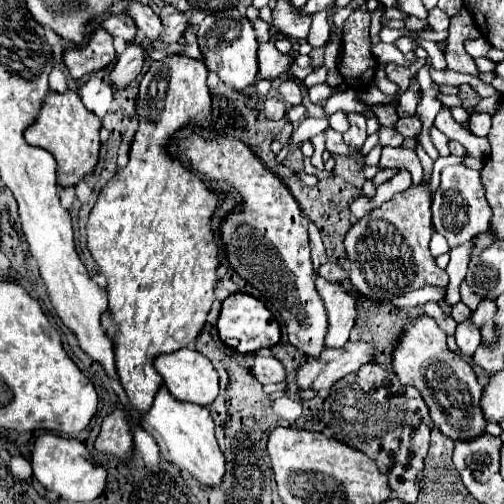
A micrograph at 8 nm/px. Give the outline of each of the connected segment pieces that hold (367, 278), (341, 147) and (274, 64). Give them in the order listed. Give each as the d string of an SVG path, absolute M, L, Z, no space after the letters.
M423 183L409 187L401 195L383 203L379 209L367 213L345 235L353 287L371 301L391 299L409 287L447 287L447 273L437 267L435 257L429 253L431 233L431 193Z
M327 127L327 129L325 129L325 147L327 147L329 153L337 153L337 155L355 153L351 147L347 147L347 145L343 143L341 133L337 133L333 127Z
M261 43L259 51L257 51L257 59L259 59L259 79L277 79L281 73L287 71L289 67L289 55L277 51L271 43Z

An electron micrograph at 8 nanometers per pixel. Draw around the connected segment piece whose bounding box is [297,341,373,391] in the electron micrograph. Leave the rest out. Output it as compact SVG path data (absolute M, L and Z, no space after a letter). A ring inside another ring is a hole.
M349 341L339 349L323 349L319 359L307 357L297 369L299 389L329 389L337 379L357 371L373 357L373 347L363 341Z

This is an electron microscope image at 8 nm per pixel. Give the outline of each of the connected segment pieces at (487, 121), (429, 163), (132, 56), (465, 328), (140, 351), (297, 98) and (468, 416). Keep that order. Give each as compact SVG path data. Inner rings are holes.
M471 113L471 133L485 137L491 127L491 115L489 113Z
M416 137L416 139L417 139L417 146L415 151L420 159L421 165L424 170L423 181L429 183L432 175L432 168L433 168L434 161L428 155L426 155L426 152L422 148L418 137Z
M131 43L117 59L115 67L109 71L109 81L113 89L125 89L139 73L145 61L145 53L139 43Z
M471 319L463 321L457 325L455 329L455 341L457 341L457 347L459 351L465 355L465 357L471 357L477 347L481 345L481 335L479 335L479 329L471 323Z
M173 53L161 61L151 63L149 71L143 75L137 95L137 117L139 127L129 151L127 167L117 173L99 193L95 207L91 209L87 221L87 247L95 259L99 273L107 277L107 299L109 311L103 315L103 329L111 337L115 347L115 367L123 391L129 399L129 405L117 405L109 413L101 431L95 439L95 449L99 453L109 453L123 463L129 463L133 457L133 417L147 413L153 403L153 397L163 385L161 375L155 371L153 361L161 353L173 353L187 347L199 337L207 321L207 313L215 301L213 287L217 283L217 245L211 235L211 215L225 187L209 187L197 175L191 175L177 157L167 155L165 145L171 135L183 127L187 121L207 127L211 119L211 95L207 89L207 67L203 59L193 59L183 53Z
M291 79L287 81L281 81L279 87L277 87L277 97L283 99L287 105L299 105L301 103L301 91L299 91L299 85Z
M427 315L405 323L403 333L393 347L393 371L401 383L411 385L421 393L433 423L443 435L453 441L473 439L485 431L485 419L479 407L483 387L477 383L473 367L451 353L445 339L445 333Z

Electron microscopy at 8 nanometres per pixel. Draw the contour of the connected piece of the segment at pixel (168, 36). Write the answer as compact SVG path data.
M177 11L177 13L163 19L163 27L165 27L165 35L161 35L161 41L177 43L181 39L183 31L189 27L189 17L185 13Z

